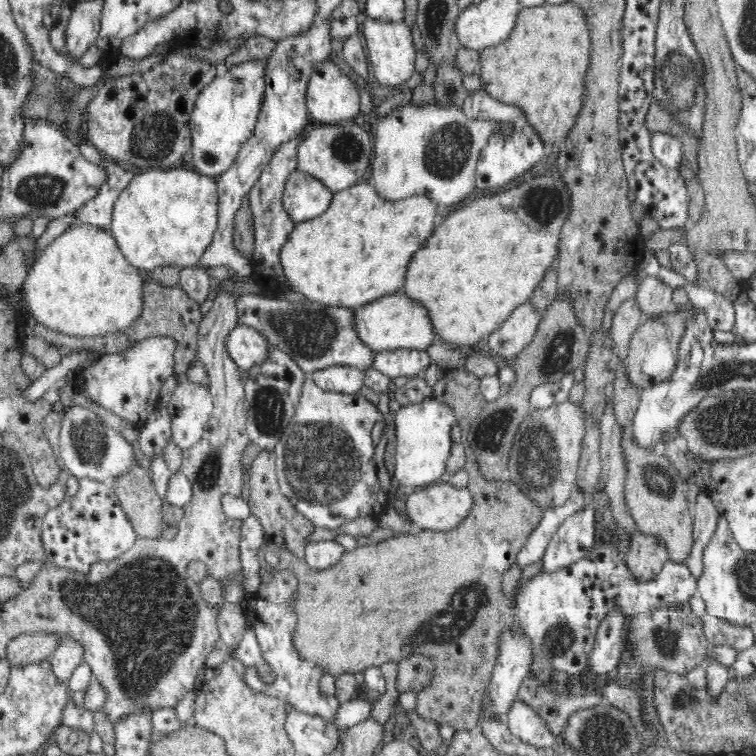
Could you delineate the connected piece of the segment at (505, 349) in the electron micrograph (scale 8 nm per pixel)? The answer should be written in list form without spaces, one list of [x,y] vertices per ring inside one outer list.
[[[531,300],[515,309],[507,322],[490,334],[489,353],[499,360],[515,358],[532,340],[541,321],[541,314],[532,306]]]

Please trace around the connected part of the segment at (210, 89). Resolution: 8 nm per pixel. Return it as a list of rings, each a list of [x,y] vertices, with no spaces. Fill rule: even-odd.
[[[270,58],[264,60],[250,60],[250,62],[242,62],[242,64],[238,64],[233,68],[230,68],[224,76],[218,76],[215,80],[204,89],[202,93],[199,94],[199,100],[196,102],[195,110],[191,115],[191,133],[192,133],[192,158],[194,162],[194,166],[196,168],[196,172],[201,174],[208,174],[210,177],[220,177],[224,172],[227,172],[231,169],[232,162],[235,161],[237,154],[239,153],[242,145],[251,137],[252,134],[255,133],[256,123],[259,121],[259,115],[266,98],[267,92],[267,62],[270,61]]]

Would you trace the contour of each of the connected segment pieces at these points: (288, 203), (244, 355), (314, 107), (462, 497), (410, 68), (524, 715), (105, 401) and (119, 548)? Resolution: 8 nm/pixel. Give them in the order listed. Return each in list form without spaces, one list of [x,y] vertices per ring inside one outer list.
[[[306,172],[290,174],[282,194],[284,209],[295,223],[319,217],[331,205],[333,192]]]
[[[237,325],[227,338],[228,354],[231,355],[232,361],[238,365],[238,369],[241,370],[243,375],[252,370],[255,365],[258,367],[261,366],[262,362],[270,357],[271,347],[263,331],[256,330],[250,326]]]
[[[323,61],[312,70],[307,86],[307,110],[312,124],[332,125],[351,120],[360,112],[360,94],[354,81],[342,74],[330,61]]]
[[[447,480],[421,487],[406,496],[408,519],[420,529],[448,531],[464,522],[473,505],[467,486],[456,488]]]
[[[368,17],[364,23],[364,37],[368,47],[370,72],[376,81],[388,89],[404,85],[416,74],[416,50],[413,48],[411,29],[403,22],[382,22]]]
[[[520,698],[510,703],[505,718],[510,732],[524,743],[546,748],[558,742],[539,713]]]
[[[152,336],[135,342],[132,347],[120,353],[110,353],[108,356],[101,355],[98,362],[90,363],[80,374],[84,378],[84,388],[88,396],[102,408],[114,412],[126,422],[144,422],[154,412],[158,404],[158,395],[162,390],[162,384],[174,374],[175,340],[167,336]]]
[[[90,478],[79,479],[79,489],[76,494],[72,497],[66,496],[56,508],[48,511],[42,520],[41,538],[40,548],[44,550],[48,564],[80,573],[88,572],[95,563],[119,558],[124,552],[129,551],[138,540],[121,507],[120,499],[115,493],[113,485]]]

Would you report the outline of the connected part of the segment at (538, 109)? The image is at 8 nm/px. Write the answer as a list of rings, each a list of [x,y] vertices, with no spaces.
[[[572,1],[521,8],[510,37],[480,52],[482,88],[502,103],[514,103],[549,146],[574,128],[587,97],[591,27],[583,7]]]

